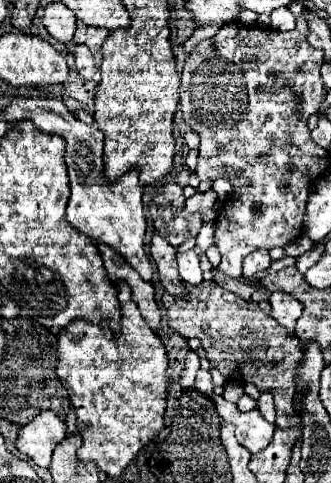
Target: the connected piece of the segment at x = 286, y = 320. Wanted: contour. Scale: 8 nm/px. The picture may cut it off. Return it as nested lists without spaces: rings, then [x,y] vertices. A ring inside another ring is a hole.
[[[274,291],[270,295],[270,305],[272,305],[272,317],[290,333],[294,333],[296,319],[302,315],[302,303],[296,297],[290,297],[288,293]]]

